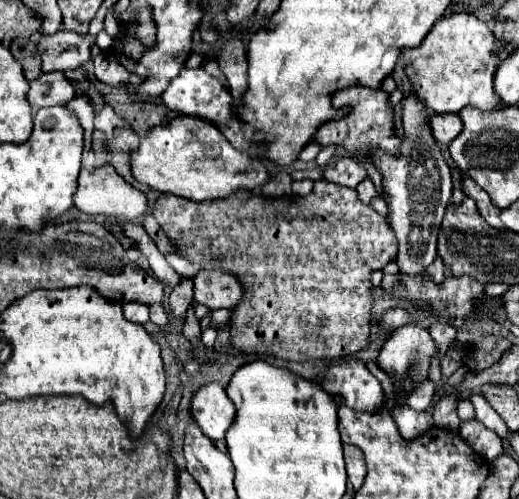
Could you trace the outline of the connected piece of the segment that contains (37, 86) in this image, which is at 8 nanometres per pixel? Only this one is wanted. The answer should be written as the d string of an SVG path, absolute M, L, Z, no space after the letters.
M61 71L39 75L35 81L31 81L31 87L27 93L27 101L35 111L43 107L65 105L73 97L75 97L75 89Z

